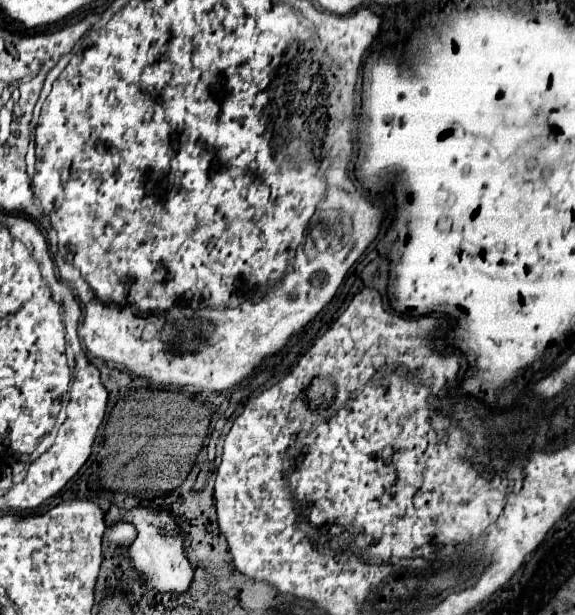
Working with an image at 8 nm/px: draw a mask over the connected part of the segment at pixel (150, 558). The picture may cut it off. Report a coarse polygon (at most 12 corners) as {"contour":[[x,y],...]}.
{"contour":[[111,506],[137,528],[127,548],[145,586],[185,592],[193,568],[169,512]]}

